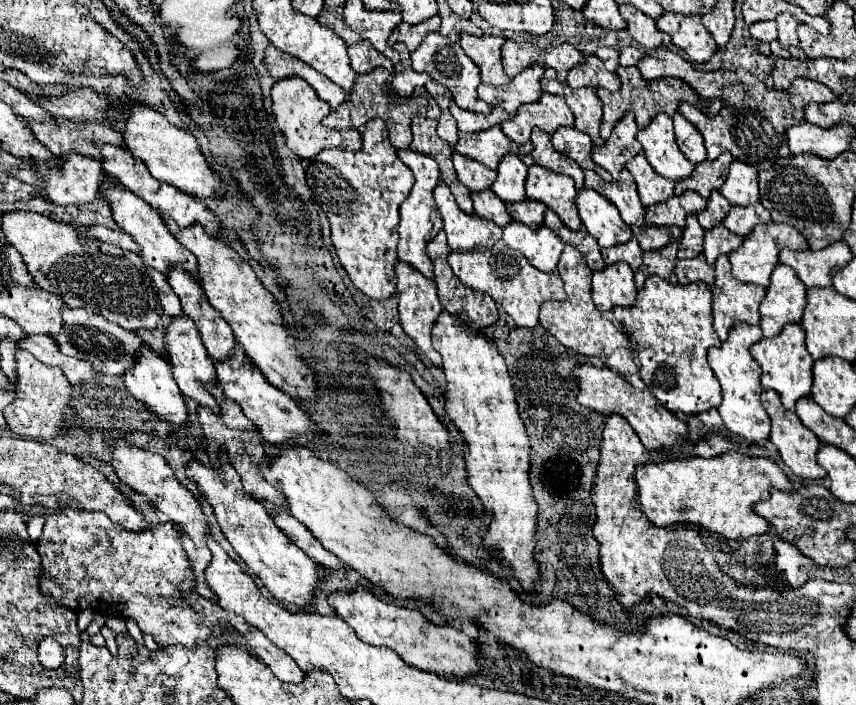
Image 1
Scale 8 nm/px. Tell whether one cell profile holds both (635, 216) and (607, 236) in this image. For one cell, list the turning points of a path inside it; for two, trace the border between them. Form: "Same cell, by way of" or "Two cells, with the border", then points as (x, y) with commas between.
Two cells, with the border (585, 187), (603, 194), (610, 202), (613, 202), (622, 220), (631, 227)

